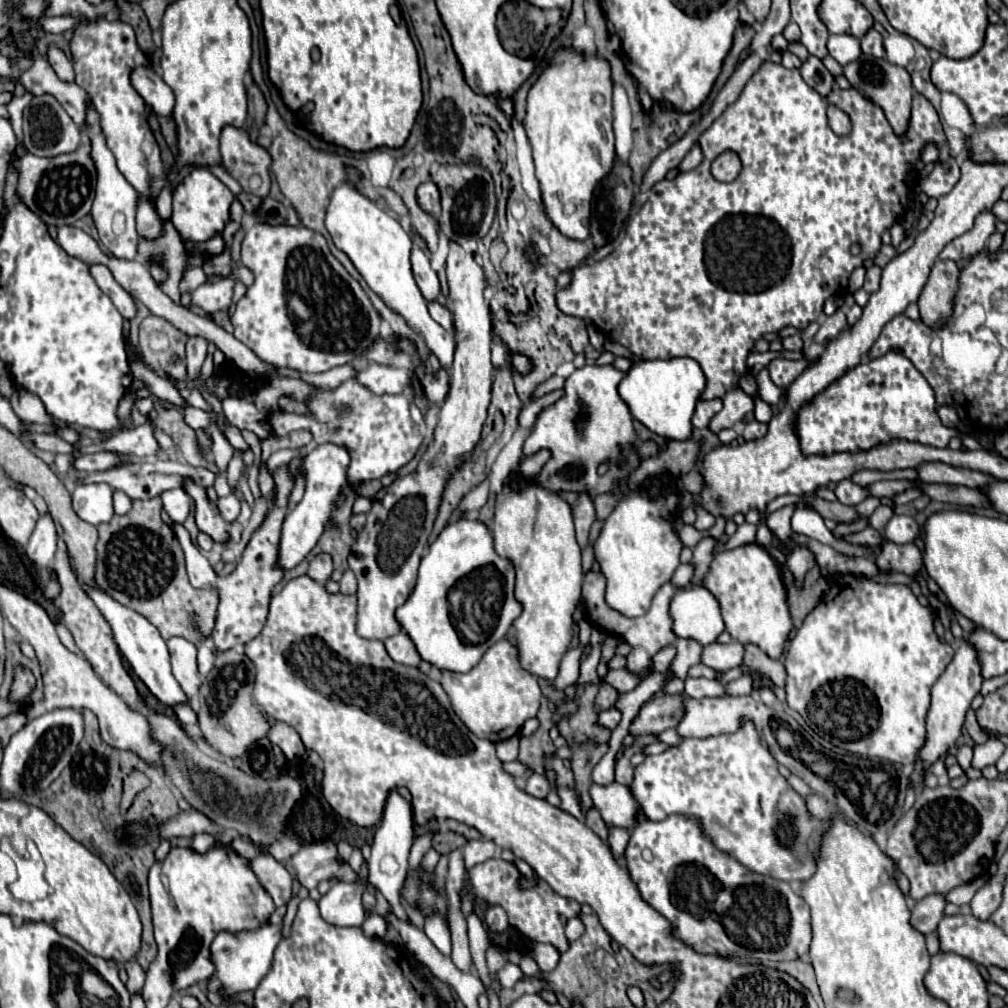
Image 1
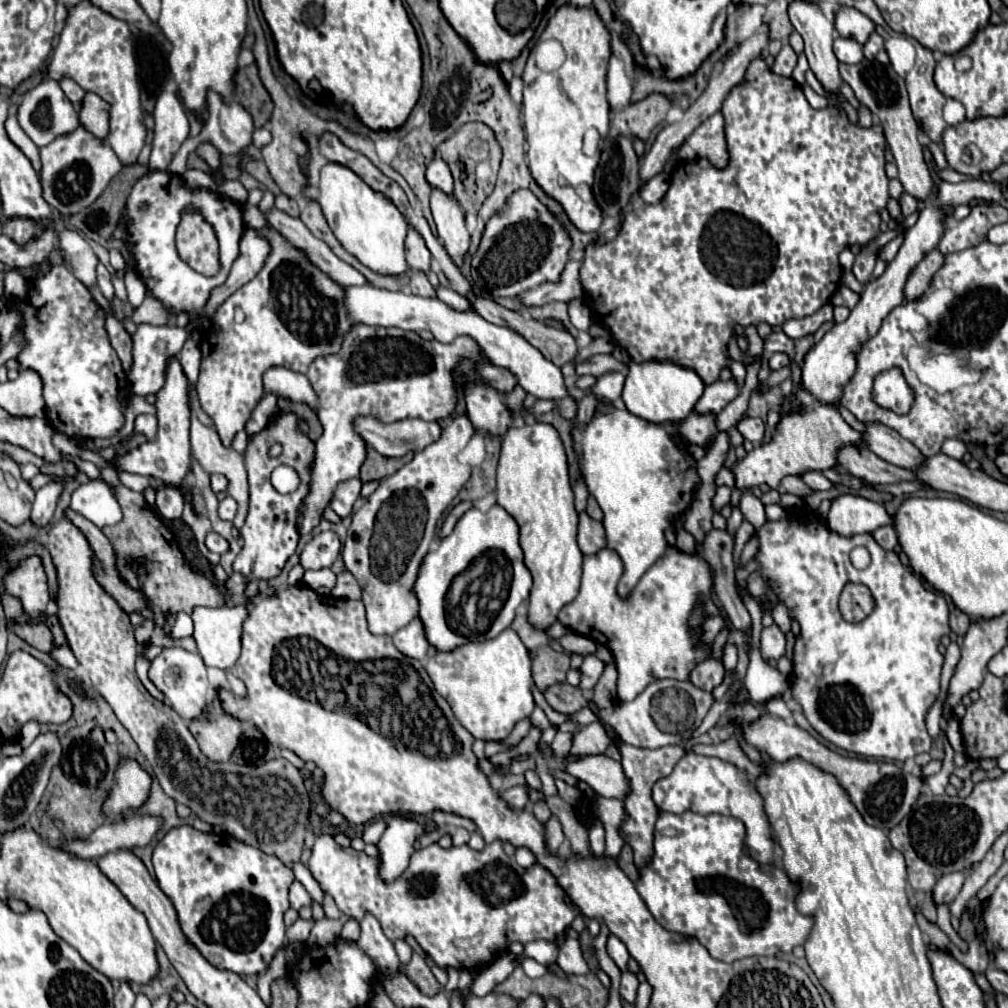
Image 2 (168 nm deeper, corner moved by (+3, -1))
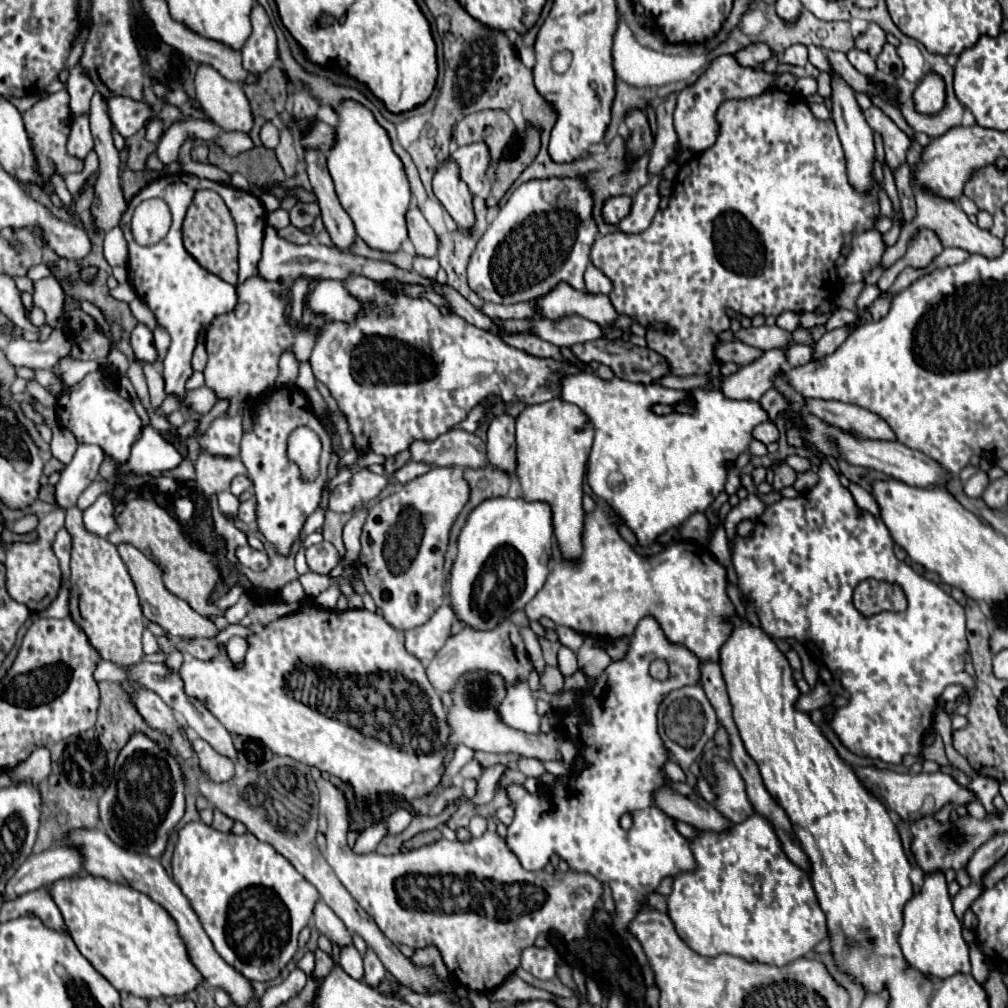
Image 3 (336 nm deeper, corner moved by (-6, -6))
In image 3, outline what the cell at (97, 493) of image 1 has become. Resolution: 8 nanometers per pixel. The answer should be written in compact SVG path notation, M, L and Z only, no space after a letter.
M105 494L97 498L97 502L83 512L83 524L89 532L99 536L107 536L109 532L113 532L117 528L117 518L113 514L111 498Z

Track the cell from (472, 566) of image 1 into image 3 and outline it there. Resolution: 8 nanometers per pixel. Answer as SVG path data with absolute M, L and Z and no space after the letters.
M493 498L479 504L467 518L465 528L461 530L457 542L457 556L451 566L451 576L445 584L449 606L455 612L455 620L465 622L473 630L495 630L499 624L509 620L517 610L523 610L525 604L543 588L549 574L549 560L553 552L553 526L551 512L547 504L541 502L523 502L521 498Z

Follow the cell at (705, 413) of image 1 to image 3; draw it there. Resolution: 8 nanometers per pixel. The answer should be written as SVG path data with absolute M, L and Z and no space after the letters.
M769 350L763 352L761 360L755 360L753 364L747 364L739 368L737 374L723 376L720 372L720 364L713 364L711 373L719 380L719 388L725 398L729 400L751 400L757 402L763 392L767 392L773 384L775 372L785 368L785 350Z

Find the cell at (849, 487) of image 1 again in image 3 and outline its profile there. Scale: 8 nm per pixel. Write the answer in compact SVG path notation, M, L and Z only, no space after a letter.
M983 470L973 474L967 482L963 482L963 492L967 496L981 496L985 488L987 488L987 474Z

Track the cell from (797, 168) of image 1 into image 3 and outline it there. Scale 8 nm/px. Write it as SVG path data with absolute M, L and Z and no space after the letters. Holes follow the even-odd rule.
M771 88L763 92L761 96L749 98L749 100L727 100L717 110L717 122L719 122L719 136L713 148L707 148L703 154L689 160L685 166L679 168L675 180L673 180L673 194L671 202L665 210L657 210L651 226L639 234L625 234L621 230L615 230L607 236L595 238L595 244L591 248L591 264L597 266L613 284L613 290L609 292L609 298L617 310L617 314L629 316L633 322L645 326L647 334L647 348L661 354L671 368L673 376L705 376L711 372L711 366L717 362L715 348L719 346L721 338L719 334L729 330L731 318L727 316L727 310L733 308L739 314L753 318L757 314L763 316L779 316L783 312L815 312L823 302L833 302L837 294L841 292L839 284L839 272L837 272L837 258L841 256L841 246L847 240L853 240L855 234L867 232L875 228L875 222L879 220L879 184L875 182L865 194L857 192L847 178L845 168L845 152L841 148L837 130L833 120L819 120L813 116L809 104L805 98L797 92L785 92L781 88ZM655 322L665 324L665 330L657 332L653 328Z

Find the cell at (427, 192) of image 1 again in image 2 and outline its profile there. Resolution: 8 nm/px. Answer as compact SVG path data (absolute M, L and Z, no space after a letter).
M436 155L432 159L432 163L426 169L426 179L432 187L438 187L442 191L446 191L448 195L452 195L454 189L454 181L452 181L452 173L448 163L444 163L444 159L440 159L440 155Z

